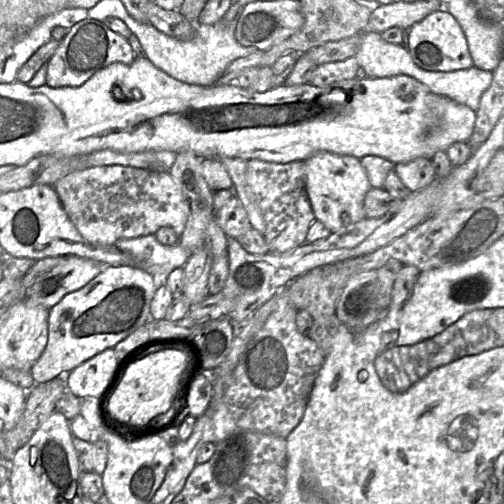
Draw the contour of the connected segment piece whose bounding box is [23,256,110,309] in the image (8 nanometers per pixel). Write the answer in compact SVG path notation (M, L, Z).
M69 256L51 271L39 276L26 290L23 300L29 306L50 309L65 295L81 289L109 266L95 260Z

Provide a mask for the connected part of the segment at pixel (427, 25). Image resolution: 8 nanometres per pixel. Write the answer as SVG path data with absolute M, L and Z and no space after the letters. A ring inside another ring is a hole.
M446 10L433 12L410 28L408 51L415 64L427 71L450 72L474 66L466 36L455 17Z

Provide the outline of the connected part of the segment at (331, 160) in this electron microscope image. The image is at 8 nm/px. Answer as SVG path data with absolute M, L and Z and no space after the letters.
M329 152L314 154L305 160L305 186L315 220L324 224L331 233L346 229L365 219L364 199L371 189L371 184L358 158Z

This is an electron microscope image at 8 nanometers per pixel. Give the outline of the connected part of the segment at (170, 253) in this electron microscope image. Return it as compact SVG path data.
M153 234L136 238L124 238L114 245L124 253L127 253L135 262L136 267L151 274L157 286L164 285L168 275L177 267L183 267L191 255L178 243L172 246L164 246L158 242Z

